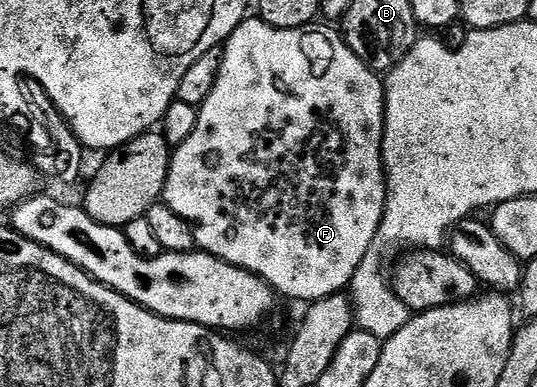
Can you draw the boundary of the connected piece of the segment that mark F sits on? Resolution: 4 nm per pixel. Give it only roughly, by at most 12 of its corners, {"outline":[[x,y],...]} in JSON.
{"outline":[[248,17],[162,202],[303,305],[387,204],[384,80]]}

